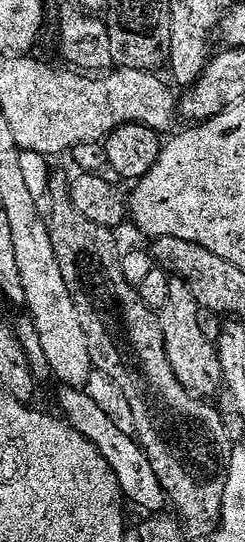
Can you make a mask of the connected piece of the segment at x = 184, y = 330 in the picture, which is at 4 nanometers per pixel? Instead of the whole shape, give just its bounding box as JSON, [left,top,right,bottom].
[156,276,222,395]

